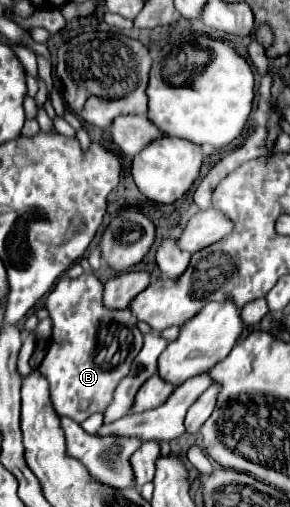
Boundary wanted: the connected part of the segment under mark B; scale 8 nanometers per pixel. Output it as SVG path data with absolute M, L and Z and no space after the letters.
M63 274L49 292L45 308L53 320L53 334L49 340L49 352L39 370L51 384L51 400L57 414L83 422L95 412L105 412L111 404L117 384L129 374L129 368L143 346L143 336L137 328L137 318L129 310L107 310L103 306L103 284L93 274L83 274L75 280Z

